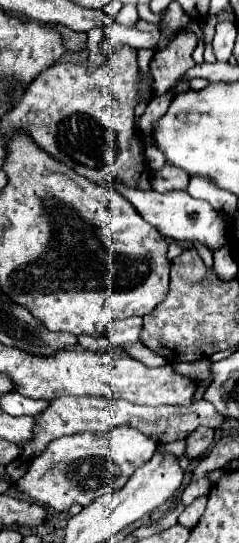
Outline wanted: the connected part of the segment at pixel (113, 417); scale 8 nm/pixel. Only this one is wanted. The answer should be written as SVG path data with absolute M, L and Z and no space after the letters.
M59 397L53 399L47 407L47 411L39 413L35 417L35 439L31 439L31 443L23 443L21 445L21 453L19 459L21 461L31 461L35 455L43 453L45 447L63 435L75 435L81 431L109 431L113 427L135 427L141 433L145 433L147 437L155 439L155 443L163 445L163 443L173 443L175 439L185 439L189 433L193 433L199 425L207 425L207 427L221 427L223 417L211 407L211 403L207 401L197 401L191 403L187 407L171 407L171 405L163 405L163 407L137 407L131 405L129 401L123 399L105 399L105 397Z

